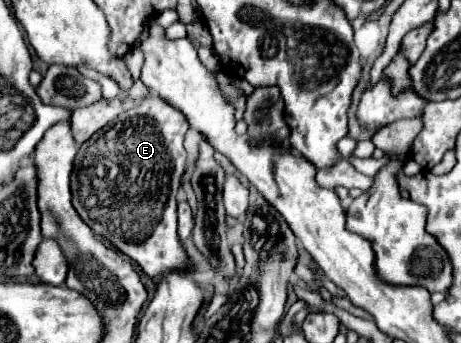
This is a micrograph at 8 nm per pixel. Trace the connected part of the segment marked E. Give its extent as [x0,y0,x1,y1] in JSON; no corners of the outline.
[72,96,188,276]

